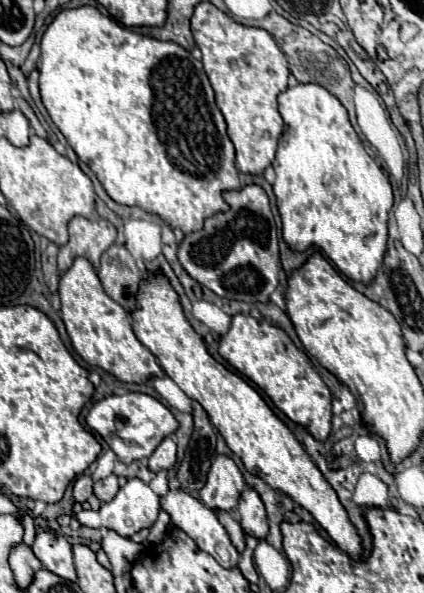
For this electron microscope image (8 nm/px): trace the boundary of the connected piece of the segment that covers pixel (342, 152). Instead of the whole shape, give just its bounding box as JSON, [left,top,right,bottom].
[273,83,393,283]

